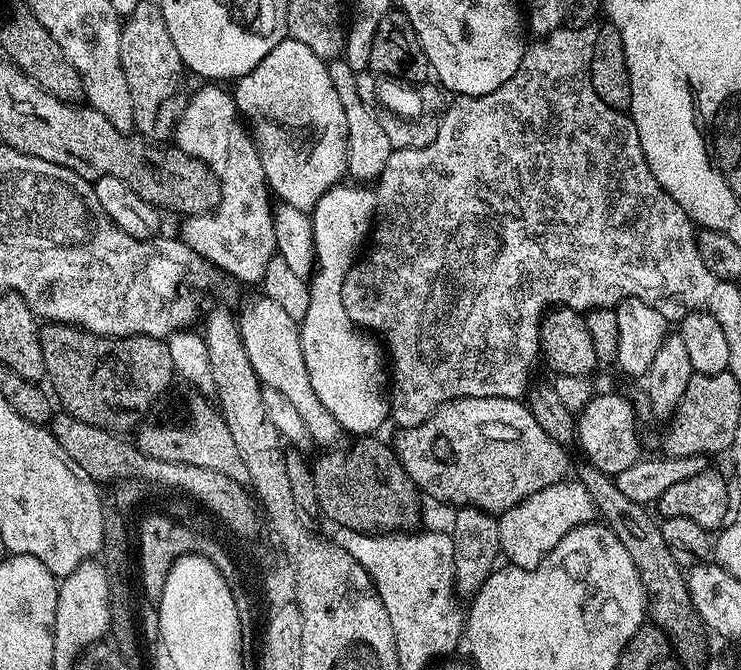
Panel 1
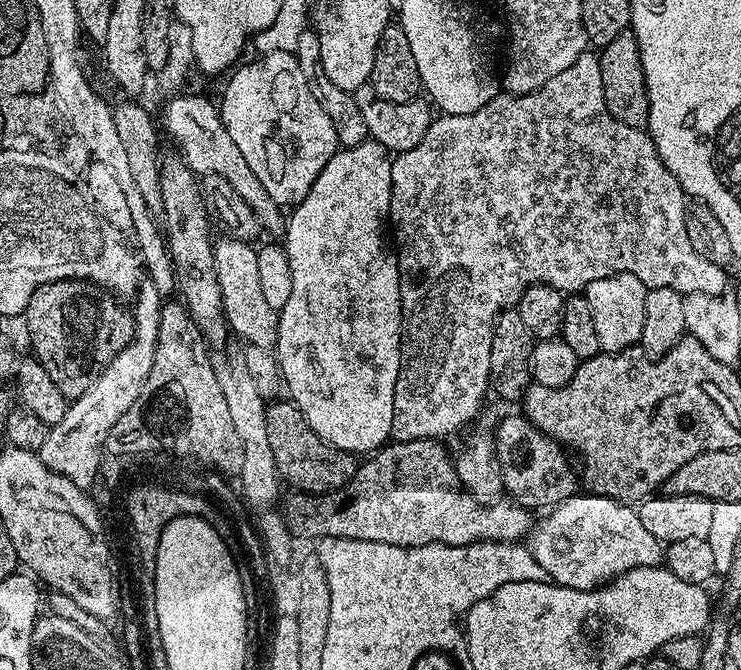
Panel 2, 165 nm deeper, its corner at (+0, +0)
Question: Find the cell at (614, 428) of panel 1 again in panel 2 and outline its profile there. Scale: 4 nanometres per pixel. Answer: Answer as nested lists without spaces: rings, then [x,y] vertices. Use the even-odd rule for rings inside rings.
[[[517,414],[506,417],[497,426],[496,432],[494,431],[494,443],[496,457],[500,463],[500,473],[504,479],[505,493],[515,503],[529,510],[537,510],[536,508],[548,510],[561,500],[569,500],[577,495],[578,476],[573,465],[572,468],[568,465],[568,456],[564,453],[567,451],[552,437],[538,431],[527,416]]]

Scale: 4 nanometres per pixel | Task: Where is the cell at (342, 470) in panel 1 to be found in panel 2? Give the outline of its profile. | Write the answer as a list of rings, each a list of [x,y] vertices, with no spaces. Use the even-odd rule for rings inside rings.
[[[277,398],[266,407],[266,435],[270,438],[270,447],[274,449],[274,462],[280,479],[293,489],[319,494],[340,488],[348,481],[350,473],[357,467],[355,455],[346,450],[330,446],[304,420],[303,414],[296,409],[288,398]]]

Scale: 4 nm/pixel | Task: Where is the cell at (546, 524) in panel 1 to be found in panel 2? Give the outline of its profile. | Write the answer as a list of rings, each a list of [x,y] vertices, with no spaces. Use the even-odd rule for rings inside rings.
[[[577,494],[569,500],[561,500],[551,511],[541,516],[544,517],[535,521],[527,537],[526,546],[532,551],[538,566],[546,570],[551,583],[590,592],[607,584],[613,576],[621,576],[626,570],[654,568],[661,563],[660,541],[654,538],[654,534],[650,534],[650,530],[646,530],[646,526],[642,526],[639,511],[627,503],[605,496]]]

